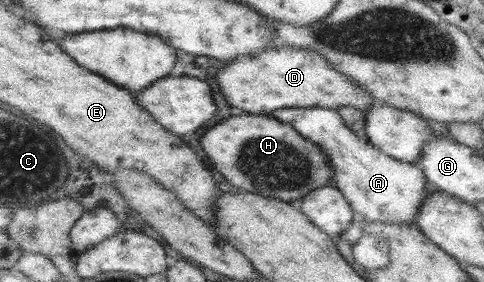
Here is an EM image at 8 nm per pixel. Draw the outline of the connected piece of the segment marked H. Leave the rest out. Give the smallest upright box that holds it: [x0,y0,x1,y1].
[200,115,335,205]

